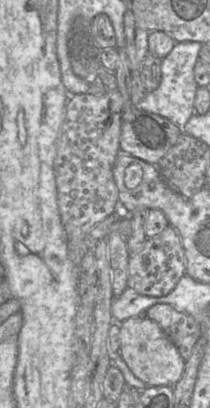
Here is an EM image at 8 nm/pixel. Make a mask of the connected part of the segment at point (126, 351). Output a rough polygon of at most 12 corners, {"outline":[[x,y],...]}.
{"outline":[[147,316],[120,323],[120,357],[149,387],[173,387],[185,360]]}

